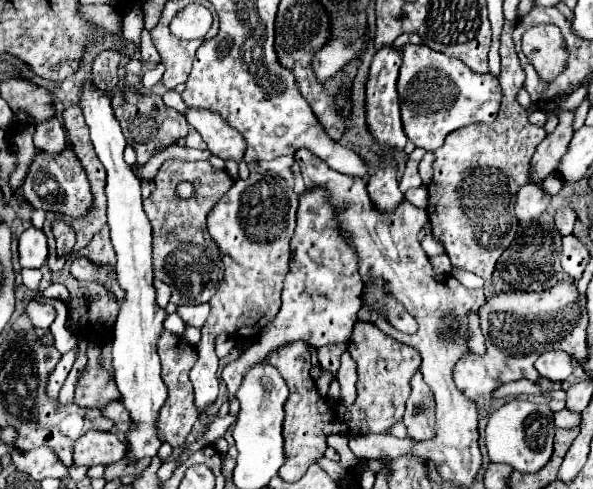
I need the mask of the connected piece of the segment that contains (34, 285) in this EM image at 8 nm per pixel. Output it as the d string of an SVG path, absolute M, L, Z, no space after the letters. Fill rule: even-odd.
M22 268L22 284L37 291L40 280L42 280L42 272L39 269Z

